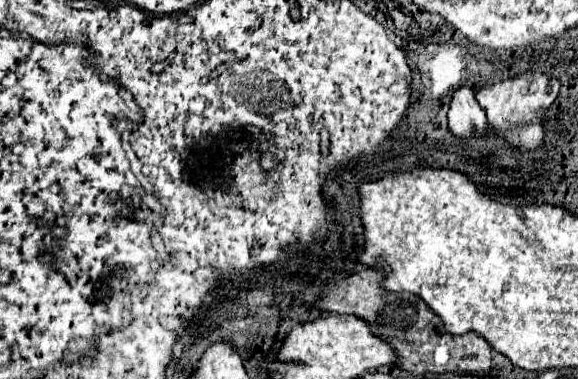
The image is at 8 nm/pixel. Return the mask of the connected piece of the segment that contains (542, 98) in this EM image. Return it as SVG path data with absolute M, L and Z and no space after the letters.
M528 71L516 75L512 79L498 81L494 85L486 85L476 91L476 99L480 107L486 111L488 121L508 139L510 147L516 151L534 151L542 145L544 129L540 125L544 111L554 103L560 89L560 81L556 77L544 75L540 71Z

